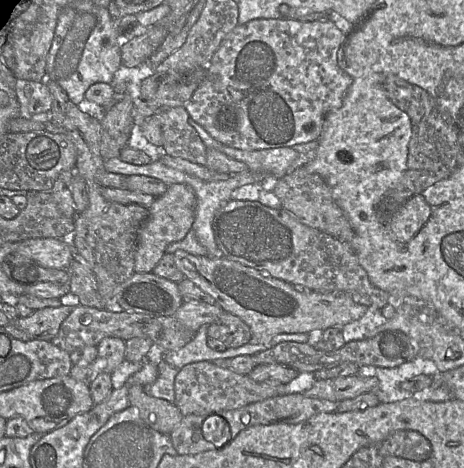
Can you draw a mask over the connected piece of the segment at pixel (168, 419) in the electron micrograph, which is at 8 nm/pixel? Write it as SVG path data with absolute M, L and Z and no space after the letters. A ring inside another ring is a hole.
M129 384L128 399L139 410L141 418L160 433L169 435L183 418L174 404L147 395L139 384Z

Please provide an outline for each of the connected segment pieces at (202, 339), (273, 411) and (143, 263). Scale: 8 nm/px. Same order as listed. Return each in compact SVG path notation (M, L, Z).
M207 324L202 325L189 343L178 350L164 352L163 359L172 367L181 369L185 365L194 362L213 362L213 360L217 359L228 359L241 355L254 355L267 349L263 344L248 343L238 348L227 348L222 352L214 351L207 345L207 328Z
M303 393L283 394L230 411L215 413L230 426L232 440L241 431L257 425L297 424L319 413L335 412L339 402L309 397Z
M172 184L162 196L155 199L138 233L134 262L136 273L152 272L166 252L166 247L187 235L193 226L195 204L194 190L187 184Z

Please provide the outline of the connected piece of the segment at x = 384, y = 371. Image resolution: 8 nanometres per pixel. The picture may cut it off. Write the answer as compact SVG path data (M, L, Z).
M416 357L396 367L376 367L372 365L360 366L357 375L362 377L376 376L379 379L378 387L375 389L380 403L391 403L413 397L417 400L428 401L431 397L434 384L420 392L410 393L400 388L400 385L415 376L426 374L436 376L439 374L437 365L432 359Z

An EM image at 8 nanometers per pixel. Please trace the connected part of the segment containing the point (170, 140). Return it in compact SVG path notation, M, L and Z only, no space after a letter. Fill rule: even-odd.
M185 107L158 110L154 115L162 131L160 153L205 166L207 147L188 123L190 116Z

